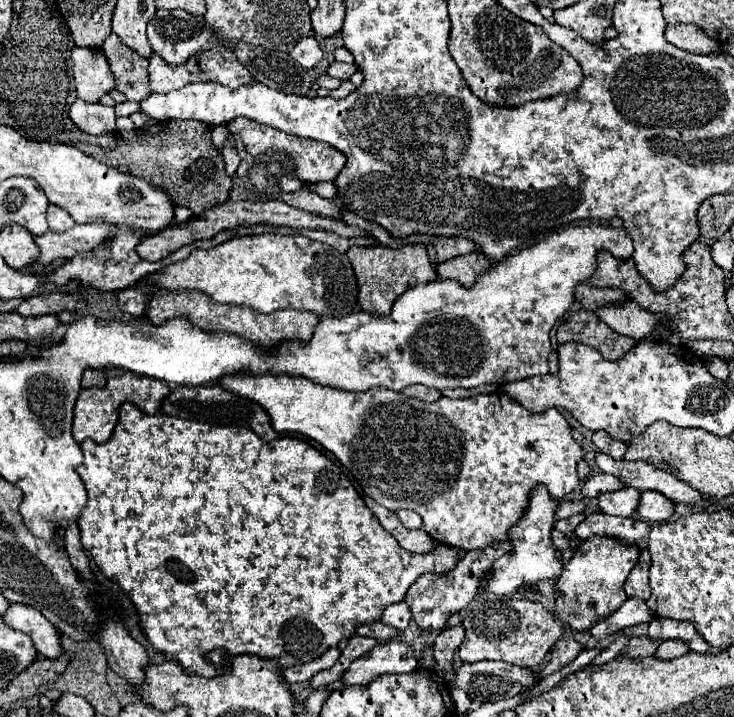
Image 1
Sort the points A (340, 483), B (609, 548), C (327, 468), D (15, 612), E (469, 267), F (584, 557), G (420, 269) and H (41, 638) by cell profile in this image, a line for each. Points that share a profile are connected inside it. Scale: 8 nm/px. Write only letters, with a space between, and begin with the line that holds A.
A C
B F
D H
E
G

